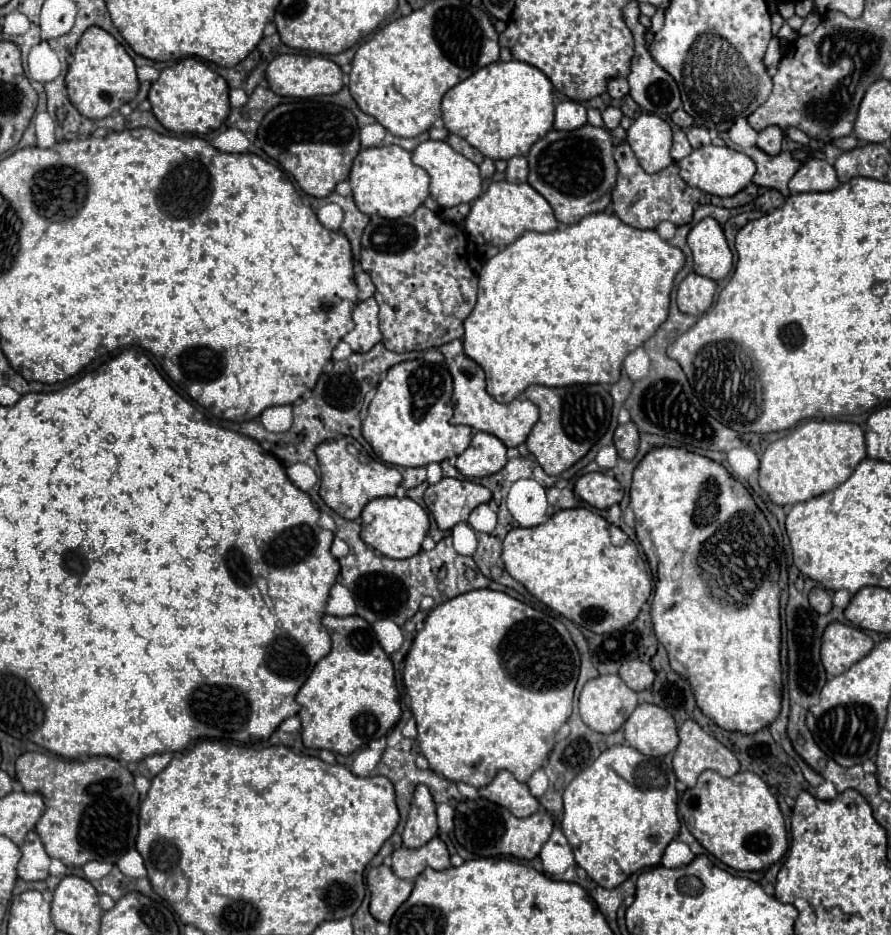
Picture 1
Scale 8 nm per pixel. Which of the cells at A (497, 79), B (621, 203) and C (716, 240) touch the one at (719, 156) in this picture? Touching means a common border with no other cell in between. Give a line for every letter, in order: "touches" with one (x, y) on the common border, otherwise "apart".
A: apart
B: touches (686, 182)
C: apart

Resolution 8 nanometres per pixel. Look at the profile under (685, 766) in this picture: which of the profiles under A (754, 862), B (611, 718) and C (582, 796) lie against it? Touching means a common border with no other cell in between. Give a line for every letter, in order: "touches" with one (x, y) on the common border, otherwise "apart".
A: touches (714, 771)
B: apart
C: touches (674, 772)

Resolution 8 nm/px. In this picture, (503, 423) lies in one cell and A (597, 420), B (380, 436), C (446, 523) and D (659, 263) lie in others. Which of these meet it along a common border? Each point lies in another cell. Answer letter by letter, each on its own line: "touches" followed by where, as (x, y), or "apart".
A: touches (538, 415)
B: touches (452, 402)
C: apart
D: touches (484, 377)

